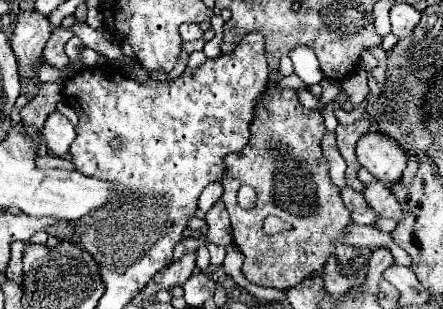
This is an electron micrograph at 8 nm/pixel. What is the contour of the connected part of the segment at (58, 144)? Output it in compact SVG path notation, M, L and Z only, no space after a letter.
M56 110L46 118L46 124L42 128L42 140L52 156L62 158L70 150L70 144L74 142L74 138L76 138L74 126L64 114Z

